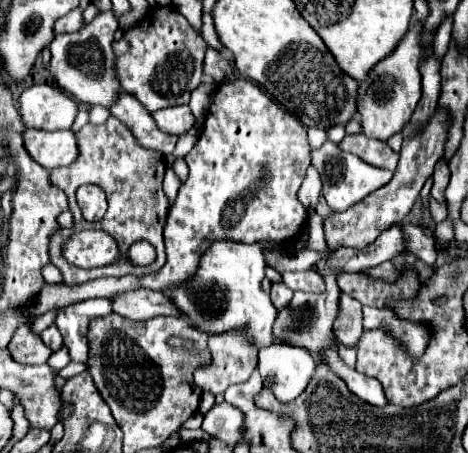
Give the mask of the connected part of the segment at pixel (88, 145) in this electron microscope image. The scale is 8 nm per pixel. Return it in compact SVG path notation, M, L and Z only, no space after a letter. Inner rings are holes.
M109 116L109 120L99 126L95 126L95 124L83 126L75 136L77 136L77 144L81 150L81 156L77 158L77 162L73 162L71 166L65 166L65 168L51 170L51 180L67 194L69 210L73 214L73 226L57 230L57 234L53 234L53 238L49 240L51 262L61 270L63 280L69 284L83 284L87 280L101 276L122 277L125 274L143 276L143 274L151 274L151 272L161 270L161 266L165 264L163 226L165 226L165 220L169 214L169 204L167 204L167 198L161 188L163 174L167 170L165 156L137 144L137 140L129 132L129 128L123 122L117 122L117 118L113 118L113 116ZM81 184L97 184L107 194L109 210L103 220L87 222L81 216L81 210L75 202L75 190ZM87 228L103 228L103 232L113 236L115 242L119 244L119 260L115 260L109 266L97 268L97 270L81 270L81 268L73 268L71 264L67 264L65 258L61 256L61 246L65 244L69 234L73 234L77 230L87 230ZM137 240L147 240L149 244L155 246L157 260L151 266L131 266L129 264L127 248Z

